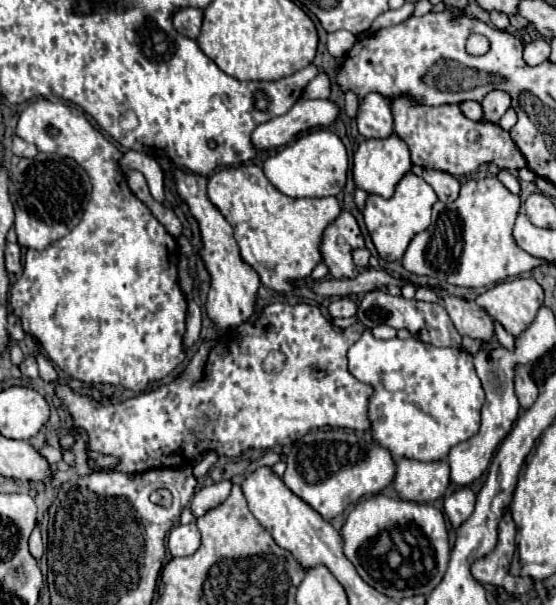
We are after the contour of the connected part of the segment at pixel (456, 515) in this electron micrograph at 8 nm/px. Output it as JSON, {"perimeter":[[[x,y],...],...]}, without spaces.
{"perimeter":[[[469,488],[453,492],[445,500],[445,514],[453,530],[457,530],[475,510],[475,494]]]}

